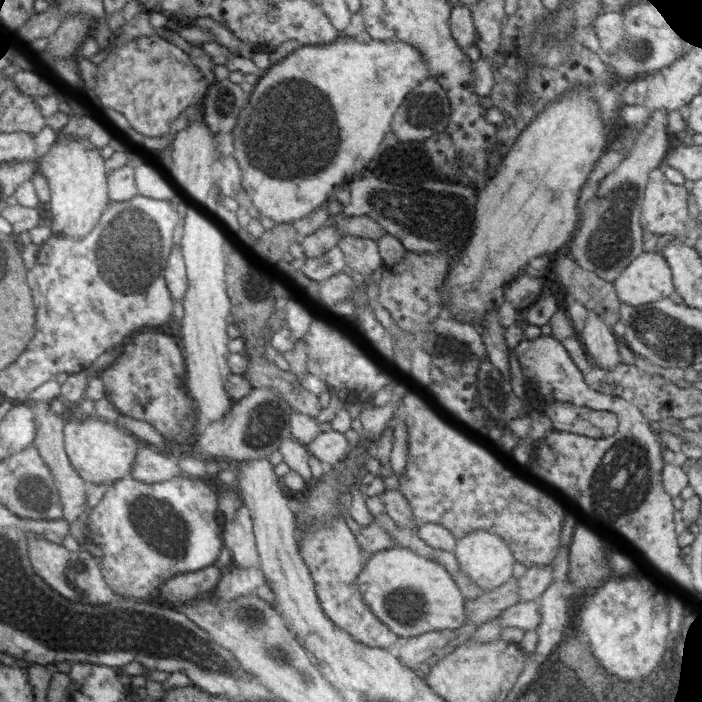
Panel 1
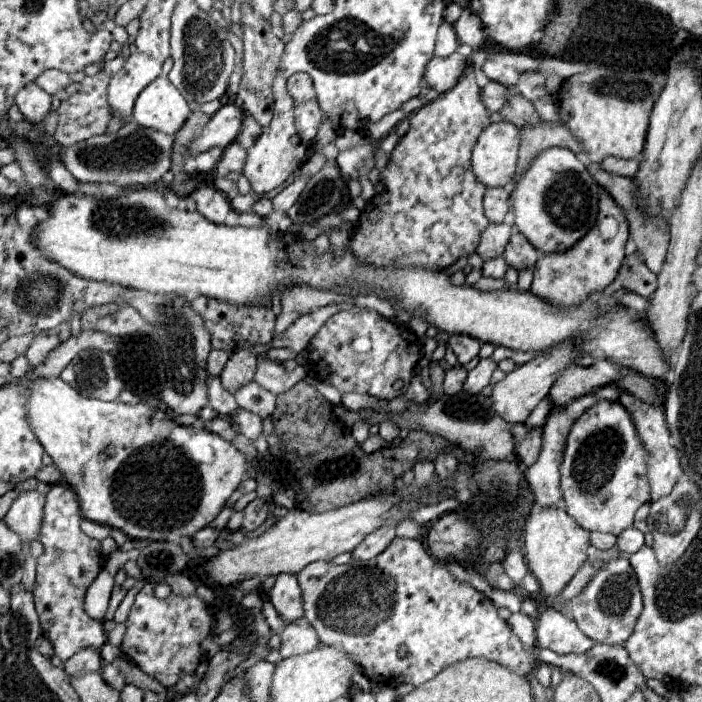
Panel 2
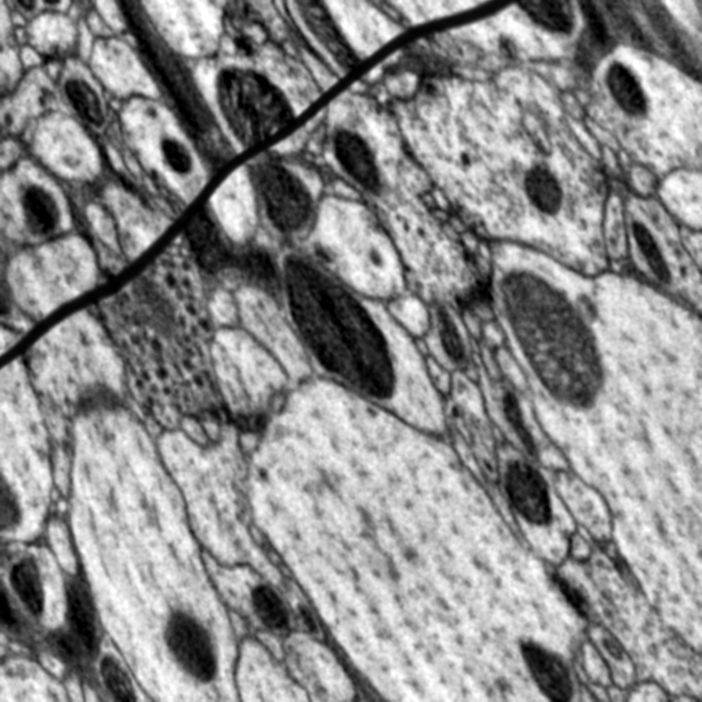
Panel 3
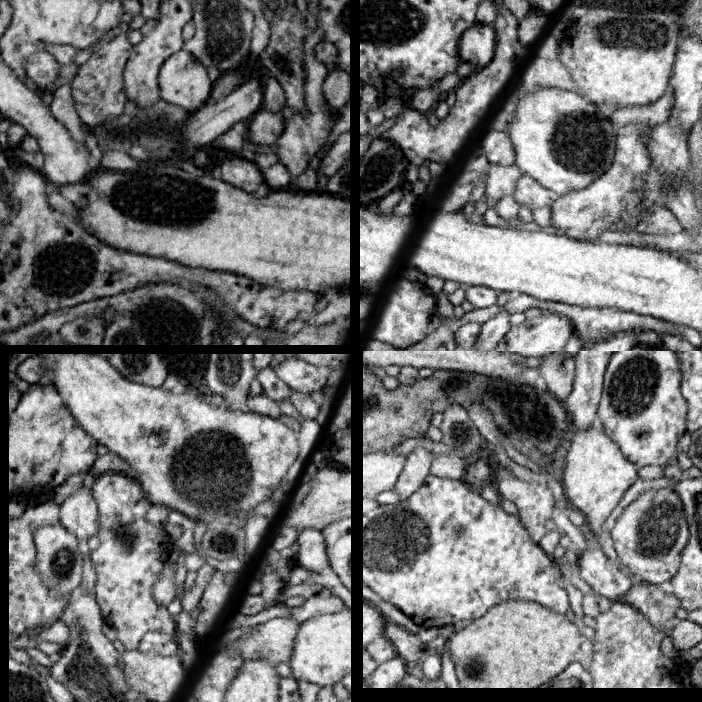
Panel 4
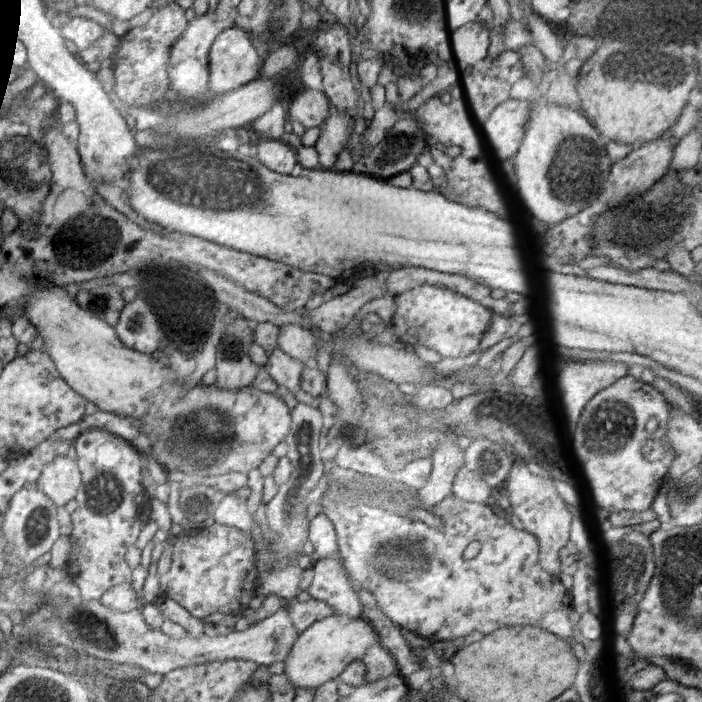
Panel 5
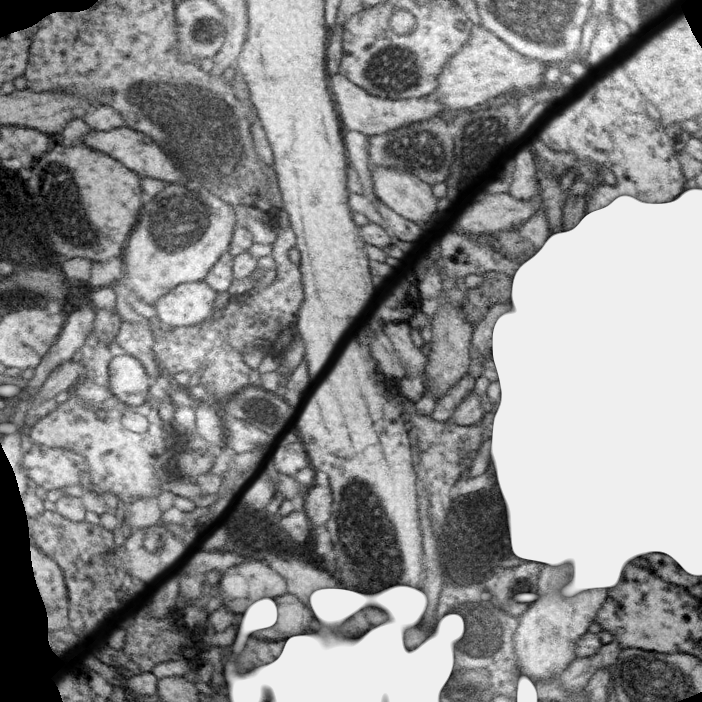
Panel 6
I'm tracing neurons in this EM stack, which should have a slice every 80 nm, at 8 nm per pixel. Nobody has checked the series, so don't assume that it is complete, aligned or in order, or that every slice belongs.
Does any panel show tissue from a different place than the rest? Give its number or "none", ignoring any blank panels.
3

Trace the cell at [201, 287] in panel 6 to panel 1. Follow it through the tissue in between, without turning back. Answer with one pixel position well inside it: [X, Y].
[484, 559]

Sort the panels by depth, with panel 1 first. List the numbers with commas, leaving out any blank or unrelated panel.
1, 2, 4, 5, 6

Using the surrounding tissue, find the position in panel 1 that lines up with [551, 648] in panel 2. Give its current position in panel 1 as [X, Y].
[9, 411]

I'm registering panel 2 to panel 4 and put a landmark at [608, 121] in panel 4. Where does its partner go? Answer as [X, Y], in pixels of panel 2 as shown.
[590, 177]

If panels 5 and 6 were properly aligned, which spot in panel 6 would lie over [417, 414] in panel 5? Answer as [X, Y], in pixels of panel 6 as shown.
[477, 258]

